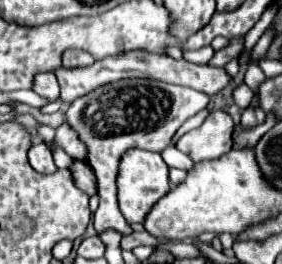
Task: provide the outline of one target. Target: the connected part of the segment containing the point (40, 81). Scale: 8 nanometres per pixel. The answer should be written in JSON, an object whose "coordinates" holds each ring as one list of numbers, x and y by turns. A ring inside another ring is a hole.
{"coordinates":[[39,73,39,75,35,75,35,85,31,89,37,95,41,95,41,97,45,97,49,101,53,101,53,99,59,97,59,83,57,83,55,75,51,75,51,73]]}

